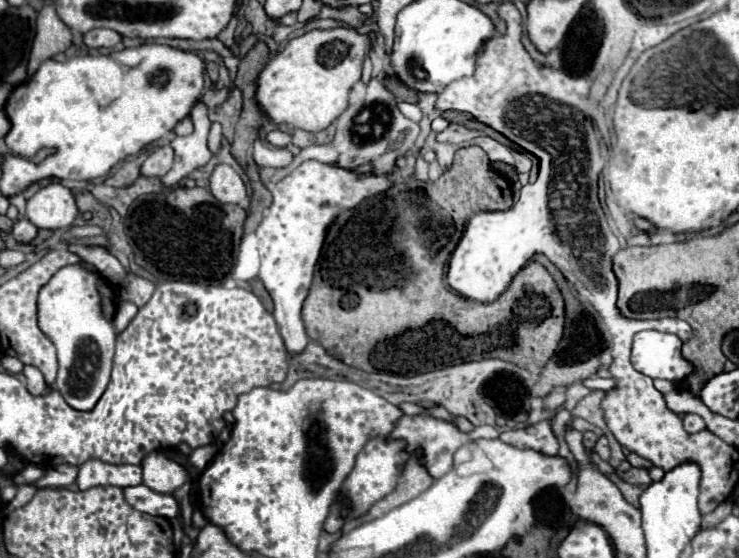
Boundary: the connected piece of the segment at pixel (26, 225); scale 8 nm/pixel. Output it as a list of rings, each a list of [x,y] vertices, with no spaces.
[[[23,218],[23,220],[15,220],[15,222],[13,222],[11,234],[13,234],[13,238],[15,238],[17,242],[29,242],[29,240],[35,238],[37,228],[35,228],[29,220]]]

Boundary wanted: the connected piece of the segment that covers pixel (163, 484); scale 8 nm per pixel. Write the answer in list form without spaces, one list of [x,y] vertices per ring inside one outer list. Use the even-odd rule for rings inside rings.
[[[151,452],[143,464],[143,484],[155,492],[175,492],[187,480],[187,470],[163,452]]]

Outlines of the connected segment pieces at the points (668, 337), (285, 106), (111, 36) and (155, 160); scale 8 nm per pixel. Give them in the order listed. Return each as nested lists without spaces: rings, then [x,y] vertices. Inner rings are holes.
[[[657,330],[639,332],[633,340],[631,364],[637,372],[649,378],[663,378],[673,384],[683,384],[695,374],[693,362],[681,354],[683,340],[675,334],[663,334]]]
[[[349,26],[311,30],[289,40],[281,54],[275,54],[257,80],[257,104],[267,120],[289,124],[307,132],[325,130],[347,108],[349,92],[361,80],[363,60],[375,44],[375,34],[359,34]],[[339,40],[339,42],[335,42]]]
[[[97,28],[91,30],[83,36],[85,46],[89,48],[113,48],[121,42],[121,36],[115,30],[107,30],[107,28]]]
[[[159,146],[141,164],[141,176],[143,178],[161,178],[161,176],[165,176],[171,170],[171,166],[173,166],[171,148],[169,146]]]

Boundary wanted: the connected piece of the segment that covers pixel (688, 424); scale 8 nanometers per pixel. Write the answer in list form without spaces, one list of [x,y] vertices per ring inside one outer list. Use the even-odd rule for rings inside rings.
[[[685,414],[683,416],[683,426],[687,432],[699,432],[699,430],[705,430],[705,424],[703,424],[703,418],[699,414]]]

